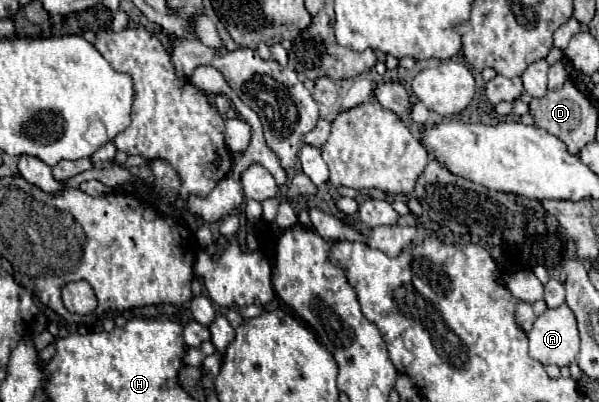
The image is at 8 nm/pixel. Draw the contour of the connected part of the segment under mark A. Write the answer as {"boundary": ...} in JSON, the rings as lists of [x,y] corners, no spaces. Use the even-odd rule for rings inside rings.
{"boundary":[[[566,305],[548,309],[534,321],[528,339],[530,357],[542,365],[566,367],[574,363],[580,347],[574,313]]]}

